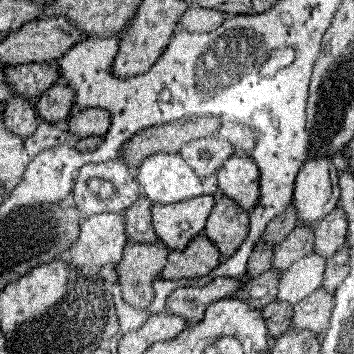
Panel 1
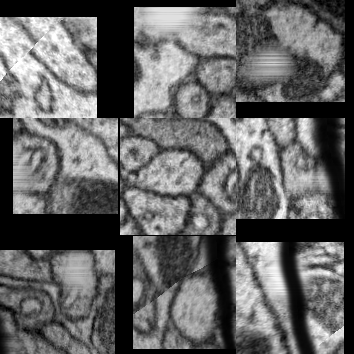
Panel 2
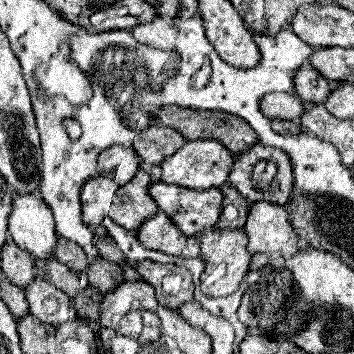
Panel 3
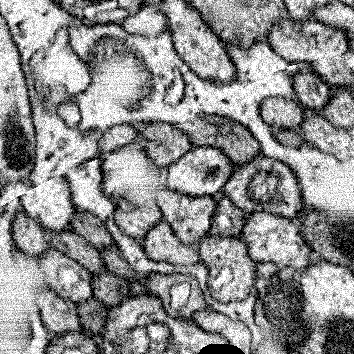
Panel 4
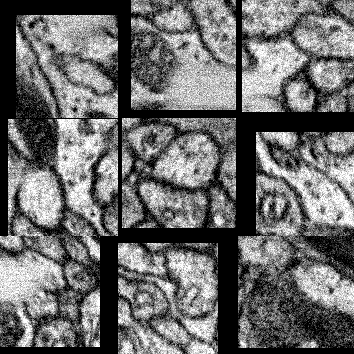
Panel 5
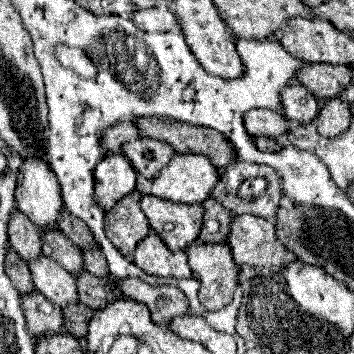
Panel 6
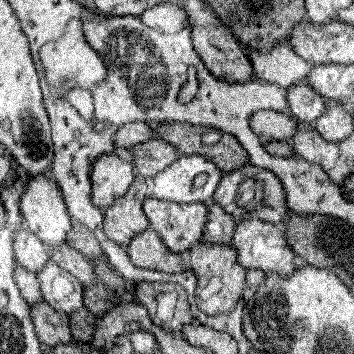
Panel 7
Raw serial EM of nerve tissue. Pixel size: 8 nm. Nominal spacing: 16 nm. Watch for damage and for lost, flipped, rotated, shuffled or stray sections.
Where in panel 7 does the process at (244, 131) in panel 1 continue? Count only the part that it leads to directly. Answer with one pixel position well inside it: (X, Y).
(131, 135)

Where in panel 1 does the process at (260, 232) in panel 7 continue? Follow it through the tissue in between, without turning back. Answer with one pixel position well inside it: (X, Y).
(100, 240)

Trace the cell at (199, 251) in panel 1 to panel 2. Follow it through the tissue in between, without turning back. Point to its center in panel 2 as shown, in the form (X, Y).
(12, 262)

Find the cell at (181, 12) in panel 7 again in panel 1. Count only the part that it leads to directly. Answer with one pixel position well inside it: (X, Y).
(195, 19)

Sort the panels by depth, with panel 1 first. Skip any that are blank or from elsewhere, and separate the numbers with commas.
1, 6, 5, 2, 3, 4, 7

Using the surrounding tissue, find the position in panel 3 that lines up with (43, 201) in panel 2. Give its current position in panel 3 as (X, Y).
(283, 211)

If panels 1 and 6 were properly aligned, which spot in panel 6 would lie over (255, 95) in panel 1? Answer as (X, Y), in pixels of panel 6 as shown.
(98, 95)

